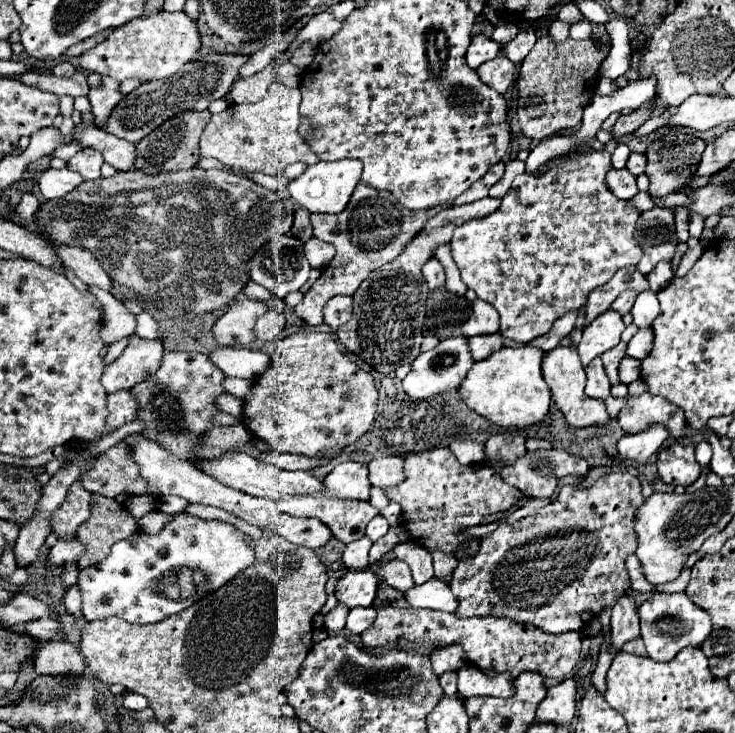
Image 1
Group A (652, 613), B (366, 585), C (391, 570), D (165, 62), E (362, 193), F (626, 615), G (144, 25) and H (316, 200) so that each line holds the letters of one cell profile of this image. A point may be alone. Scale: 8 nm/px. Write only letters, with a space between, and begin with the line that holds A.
A
B
C
D G
E
F
H

